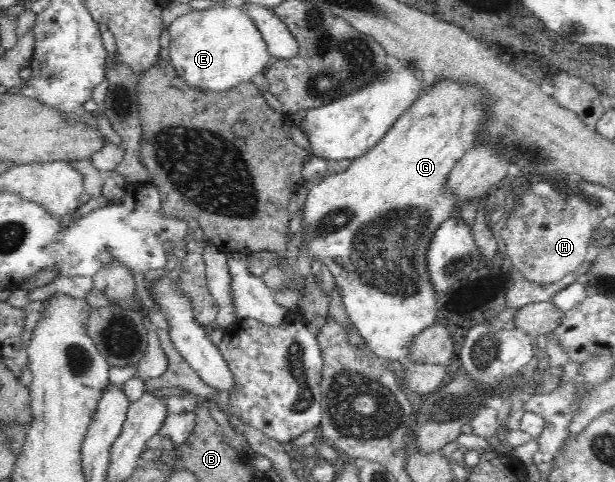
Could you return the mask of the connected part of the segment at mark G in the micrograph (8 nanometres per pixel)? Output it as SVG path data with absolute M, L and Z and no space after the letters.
M455 79L437 81L431 86L429 91L425 91L415 100L415 103L387 131L385 137L379 141L379 144L369 150L366 155L355 159L343 173L335 175L326 174L320 182L309 186L309 194L303 207L302 227L305 228L305 231L302 231L302 245L304 245L304 250L312 260L312 263L325 264L332 271L336 285L339 287L341 302L343 302L345 310L347 310L349 319L361 334L366 347L374 352L377 357L399 361L403 365L409 363L410 347L408 347L408 343L418 333L421 333L421 331L435 323L435 315L438 311L436 308L438 297L435 294L435 288L433 288L430 282L426 253L428 245L431 243L431 239L433 239L433 233L436 233L437 229L453 216L455 206L461 204L461 200L445 188L445 183L447 183L447 177L449 177L451 169L457 165L457 161L461 160L461 157L465 155L467 150L475 147L474 141L480 136L480 131L486 122L487 114L484 93L480 91L480 87L468 85L468 83L459 83Z

